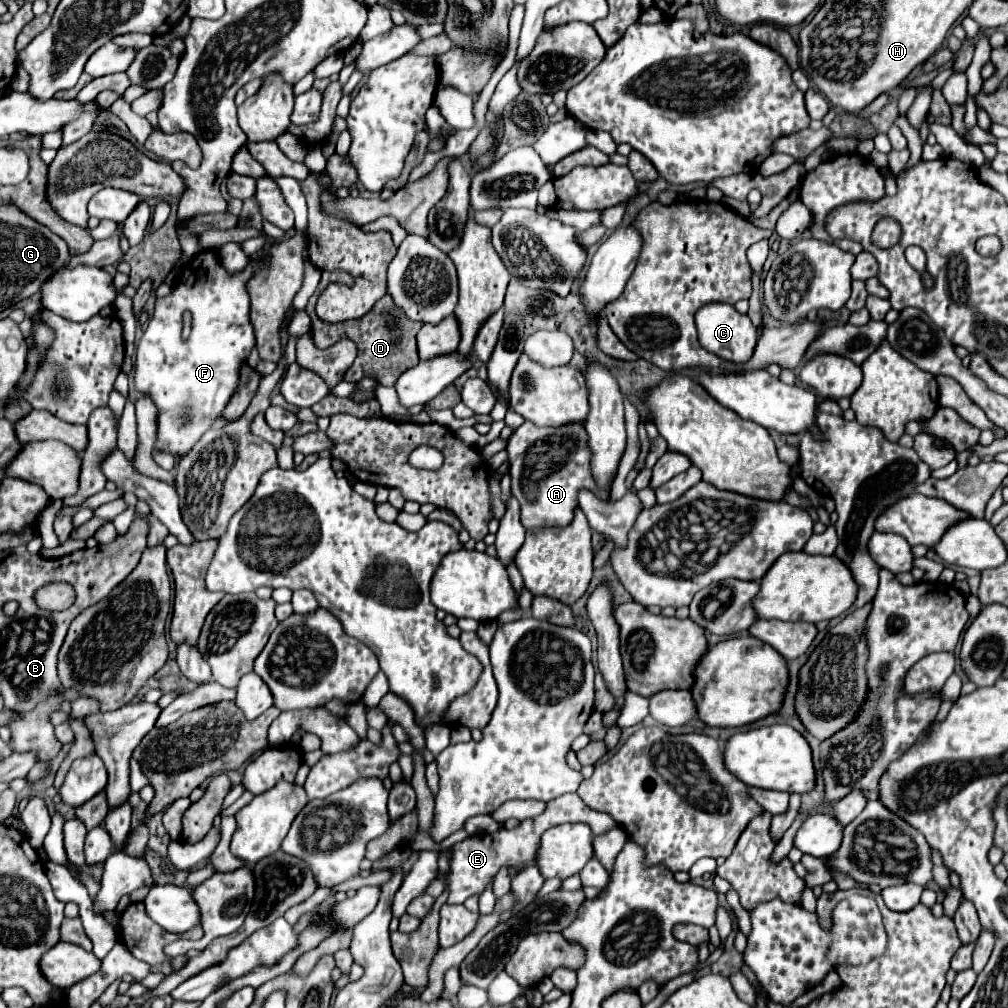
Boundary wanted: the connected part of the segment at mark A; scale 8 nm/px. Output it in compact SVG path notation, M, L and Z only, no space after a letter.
M523 422L513 430L505 450L511 464L513 496L517 496L521 504L521 522L525 528L567 526L573 520L579 488L591 488L599 498L605 496L593 482L589 470L591 452L587 446L587 432L581 424L539 428L533 422Z

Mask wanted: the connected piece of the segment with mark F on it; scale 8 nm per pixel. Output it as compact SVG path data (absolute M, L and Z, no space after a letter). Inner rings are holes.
M203 250L191 258L187 268L181 272L179 284L165 298L155 300L153 316L149 326L143 332L137 344L135 356L135 388L149 396L157 406L157 440L155 450L169 452L177 458L183 458L193 450L197 440L211 428L211 424L221 418L225 404L235 396L239 388L239 374L243 362L249 358L255 346L255 334L249 320L249 292L247 282L269 264L269 252L263 252L259 258L251 258L245 270L229 274L219 262L215 250ZM189 310L193 314L193 328L187 340L181 336L181 316Z

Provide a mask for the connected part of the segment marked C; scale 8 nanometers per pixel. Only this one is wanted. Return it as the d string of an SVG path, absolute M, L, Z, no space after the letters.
M705 304L697 314L695 314L695 324L699 332L699 342L705 350L711 354L717 354L723 360L729 362L747 362L753 354L753 348L757 344L757 328L751 324L747 314L739 314L731 304Z

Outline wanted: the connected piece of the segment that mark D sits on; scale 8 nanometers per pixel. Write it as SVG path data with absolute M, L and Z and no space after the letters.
M335 270L335 272L323 272L323 278L319 282L319 288L315 290L315 294L309 298L307 304L307 314L311 316L311 332L313 332L313 340L317 346L333 346L335 342L349 338L355 342L357 346L357 358L353 362L353 366L347 370L345 380L351 382L359 382L365 376L377 380L381 386L393 386L397 382L397 378L401 376L401 372L413 368L413 364L419 362L417 358L417 346L415 346L415 334L421 328L421 324L411 322L405 318L405 314L393 304L391 296L383 296L373 308L371 312L367 312L363 318L357 320L345 320L345 322L325 322L319 316L315 316L315 304L317 304L317 296L329 286L329 284L347 284L351 286L351 276L347 272Z

